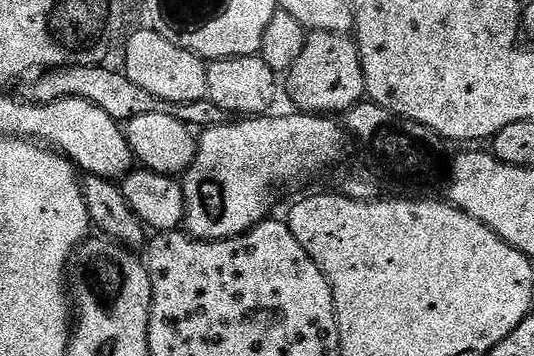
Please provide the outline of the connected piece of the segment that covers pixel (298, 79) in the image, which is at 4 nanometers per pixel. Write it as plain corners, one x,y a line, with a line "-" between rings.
309,33
306,48
288,71
286,81
289,96
300,105
297,107
321,116
336,112
332,110
347,111
365,93
357,47
347,37
338,34

